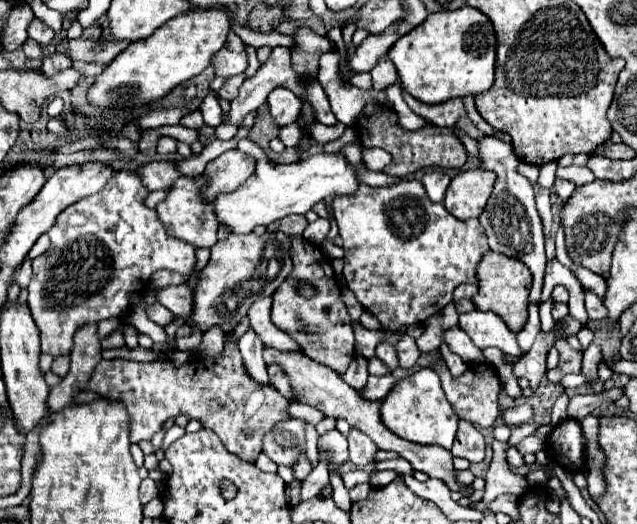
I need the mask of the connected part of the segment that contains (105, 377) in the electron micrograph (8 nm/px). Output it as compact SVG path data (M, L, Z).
M234 331L224 333L224 349L220 355L192 357L184 365L174 365L170 359L148 363L128 359L102 359L86 389L118 401L130 415L130 441L152 439L162 423L170 417L186 415L198 419L206 429L212 429L226 449L246 461L256 461L262 451L264 435L282 419L290 419L290 401L270 385L254 385L242 365L238 339Z

